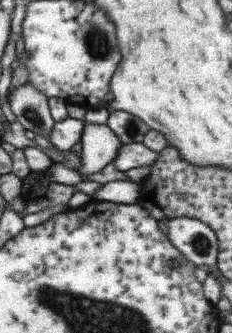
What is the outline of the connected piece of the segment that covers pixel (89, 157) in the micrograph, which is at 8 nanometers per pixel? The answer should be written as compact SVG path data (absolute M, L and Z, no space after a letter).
M85 124L82 137L80 169L76 175L82 178L100 173L107 164L116 159L122 144L107 125Z

